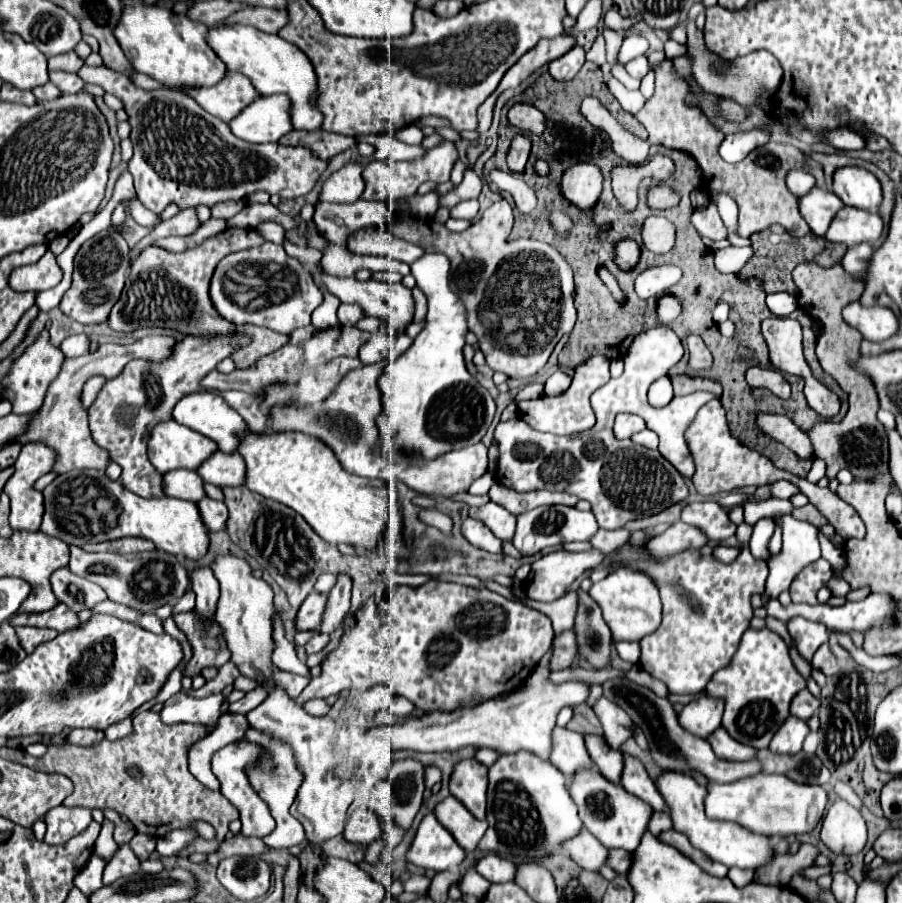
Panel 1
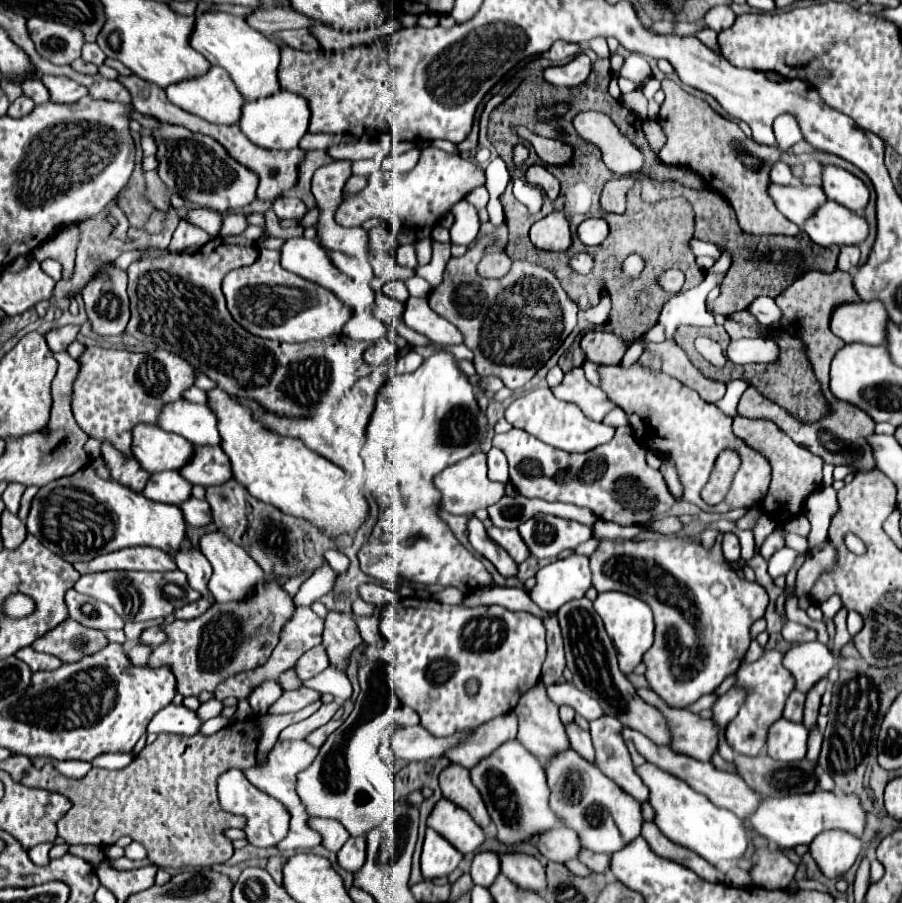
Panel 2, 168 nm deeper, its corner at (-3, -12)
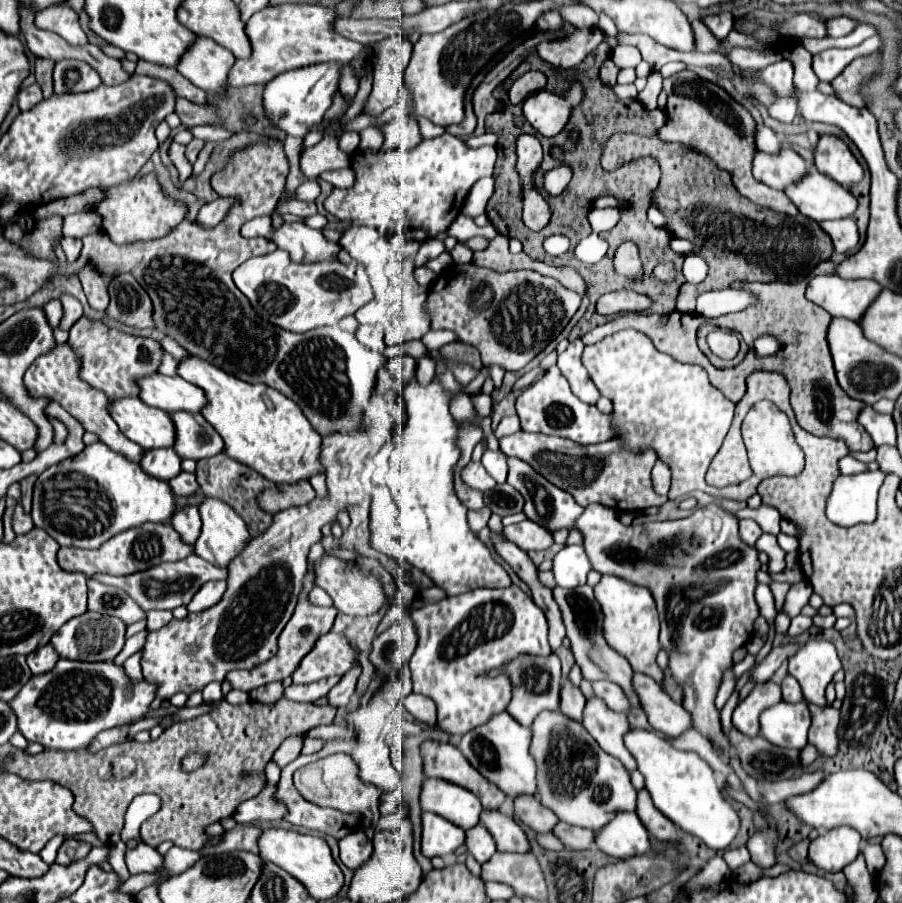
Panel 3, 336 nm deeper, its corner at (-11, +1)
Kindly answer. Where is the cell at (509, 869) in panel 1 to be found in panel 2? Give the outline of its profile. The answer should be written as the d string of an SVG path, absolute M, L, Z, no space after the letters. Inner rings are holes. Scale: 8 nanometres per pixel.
M478 851L472 859L472 867L470 867L470 875L472 881L476 885L482 887L490 887L490 883L498 877L500 873L500 861L496 857L496 853L492 851Z

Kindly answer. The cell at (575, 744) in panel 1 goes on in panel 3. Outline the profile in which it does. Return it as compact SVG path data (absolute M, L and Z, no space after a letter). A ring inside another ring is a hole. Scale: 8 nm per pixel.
M556 654L550 656L520 656L512 662L512 668L508 668L512 676L512 686L514 686L514 696L512 702L508 704L508 712L522 724L522 726L532 726L534 718L544 712L558 712L560 710L560 690L562 690L562 672L560 672L560 660Z

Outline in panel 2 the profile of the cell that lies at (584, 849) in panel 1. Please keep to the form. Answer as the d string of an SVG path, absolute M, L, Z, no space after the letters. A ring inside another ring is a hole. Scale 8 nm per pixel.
M568 827L550 829L548 833L540 833L540 837L536 837L536 841L532 841L532 843L538 847L538 851L546 859L558 861L558 863L578 857L578 851L580 851L578 837Z

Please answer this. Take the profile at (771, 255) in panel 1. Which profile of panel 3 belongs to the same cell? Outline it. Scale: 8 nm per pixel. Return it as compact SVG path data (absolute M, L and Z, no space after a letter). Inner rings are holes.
M658 134L644 138L644 156L654 156L660 162L662 180L654 192L654 206L668 218L668 230L700 246L700 256L706 258L710 272L700 284L684 284L678 294L678 312L694 314L694 300L702 290L724 290L732 282L798 282L812 268L822 262L824 246L828 244L828 258L834 252L832 238L820 228L818 222L798 214L794 218L754 208L752 202L742 198L734 188L730 174L722 172L706 156L694 150L682 150L680 144L664 142ZM668 160L668 162L666 162ZM676 160L676 162L674 162ZM686 164L686 170L684 170ZM698 168L698 170L696 170ZM688 172L688 174L682 174ZM688 208L714 208L712 214L688 214ZM692 218L698 218L696 224Z

